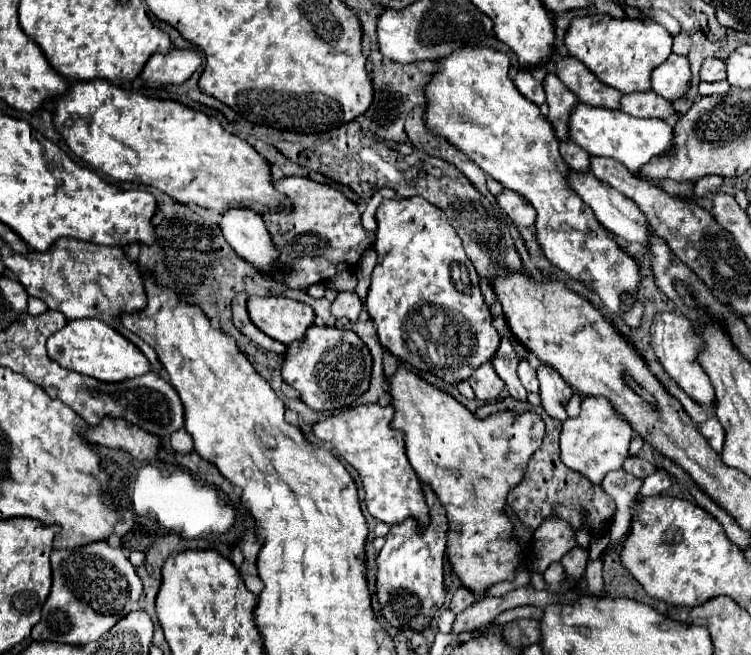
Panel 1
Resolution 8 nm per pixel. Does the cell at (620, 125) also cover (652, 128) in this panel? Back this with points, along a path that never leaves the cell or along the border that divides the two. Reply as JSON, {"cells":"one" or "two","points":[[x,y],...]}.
{"cells":"one","points":[[636,125]]}

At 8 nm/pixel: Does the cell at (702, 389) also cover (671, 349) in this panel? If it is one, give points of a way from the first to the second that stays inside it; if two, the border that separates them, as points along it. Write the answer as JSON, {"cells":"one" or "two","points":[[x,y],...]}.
{"cells":"one","points":[[674,351]]}

